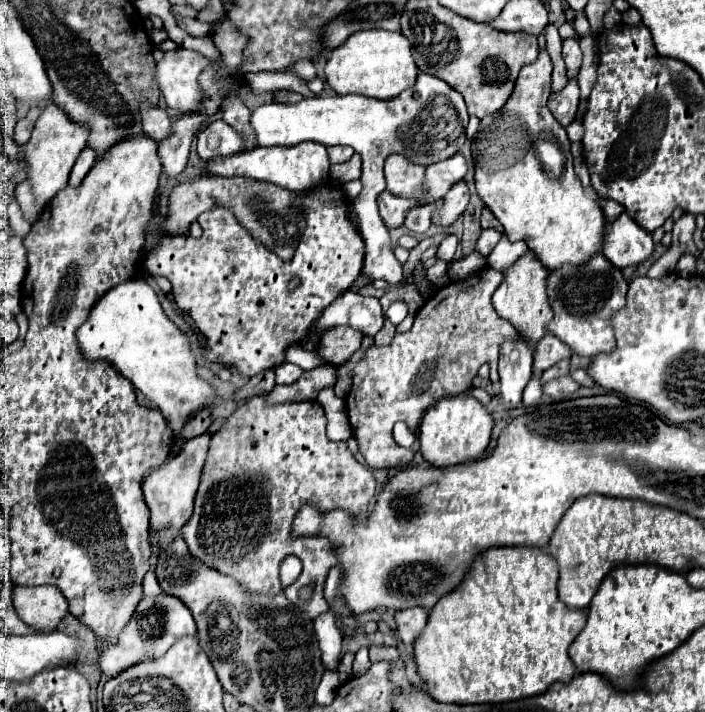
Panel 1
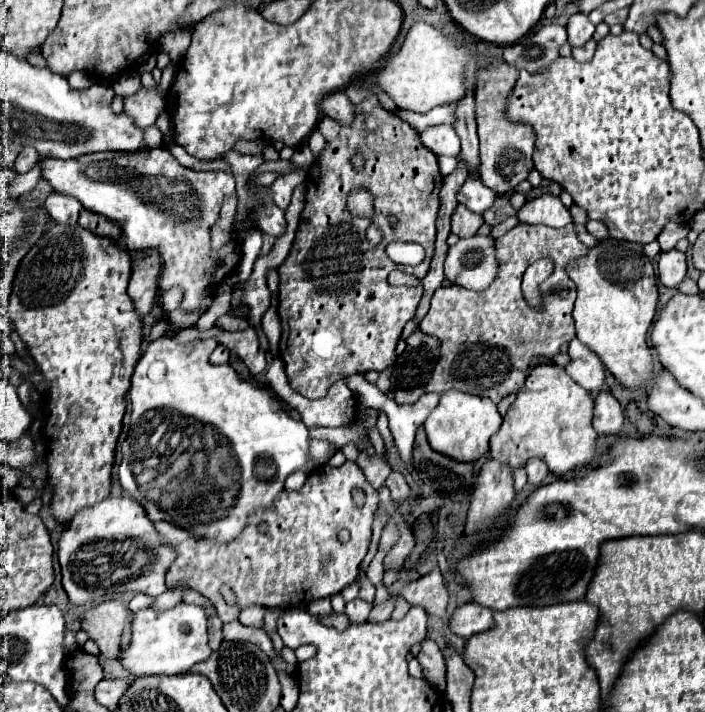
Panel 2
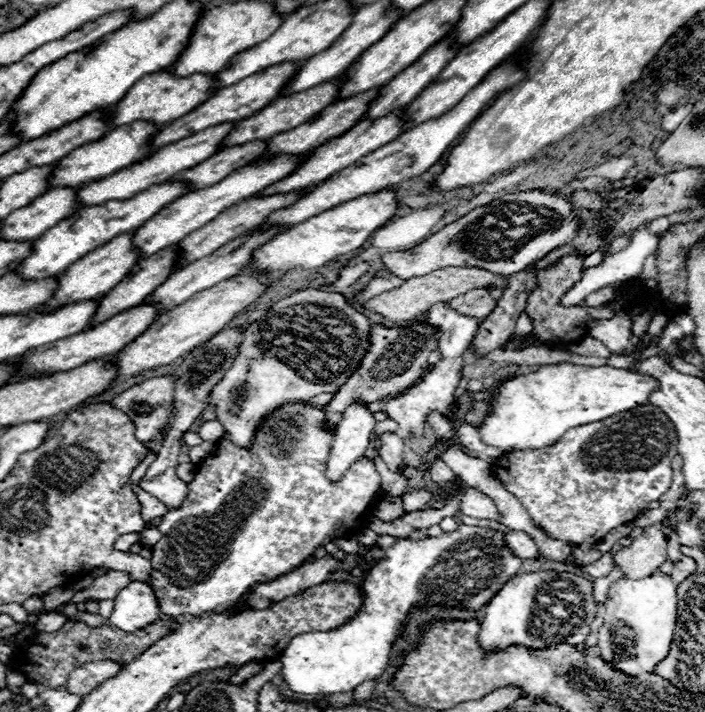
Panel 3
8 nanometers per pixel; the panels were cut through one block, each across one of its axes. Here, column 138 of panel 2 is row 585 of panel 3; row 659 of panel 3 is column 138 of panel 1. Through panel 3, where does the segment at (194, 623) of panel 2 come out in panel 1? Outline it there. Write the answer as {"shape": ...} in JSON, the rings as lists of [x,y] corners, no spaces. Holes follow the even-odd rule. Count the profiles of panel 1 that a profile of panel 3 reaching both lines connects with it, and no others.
{"shape":[[[158,594],[150,598],[142,598],[136,606],[136,612],[132,614],[128,626],[120,632],[116,644],[106,644],[104,650],[96,650],[94,662],[98,670],[114,678],[114,674],[120,674],[120,670],[126,670],[128,666],[136,666],[144,660],[156,660],[166,654],[166,650],[182,636],[194,636],[196,634],[196,624],[192,620],[190,610],[180,602],[178,598],[170,594]]]}

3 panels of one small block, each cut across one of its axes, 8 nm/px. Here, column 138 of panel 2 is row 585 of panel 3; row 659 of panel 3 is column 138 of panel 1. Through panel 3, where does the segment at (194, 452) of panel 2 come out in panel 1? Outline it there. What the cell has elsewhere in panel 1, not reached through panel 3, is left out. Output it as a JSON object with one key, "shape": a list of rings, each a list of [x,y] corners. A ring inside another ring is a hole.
{"shape":[[[128,280],[104,294],[92,308],[90,318],[78,328],[78,346],[84,358],[106,358],[118,372],[158,408],[174,432],[174,444],[184,444],[180,432],[184,424],[204,408],[220,400],[216,388],[198,376],[196,356],[188,336],[164,314],[154,288],[146,280]]]}

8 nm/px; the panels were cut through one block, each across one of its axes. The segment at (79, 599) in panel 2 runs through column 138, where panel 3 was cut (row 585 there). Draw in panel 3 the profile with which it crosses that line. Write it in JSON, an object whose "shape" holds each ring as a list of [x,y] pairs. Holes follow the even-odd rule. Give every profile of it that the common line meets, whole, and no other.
{"shape":[[[520,572],[492,598],[480,622],[480,646],[484,652],[498,652],[518,644],[526,648],[550,648],[554,644],[584,644],[596,616],[592,582],[572,572]],[[574,622],[576,626],[562,626]]]}

